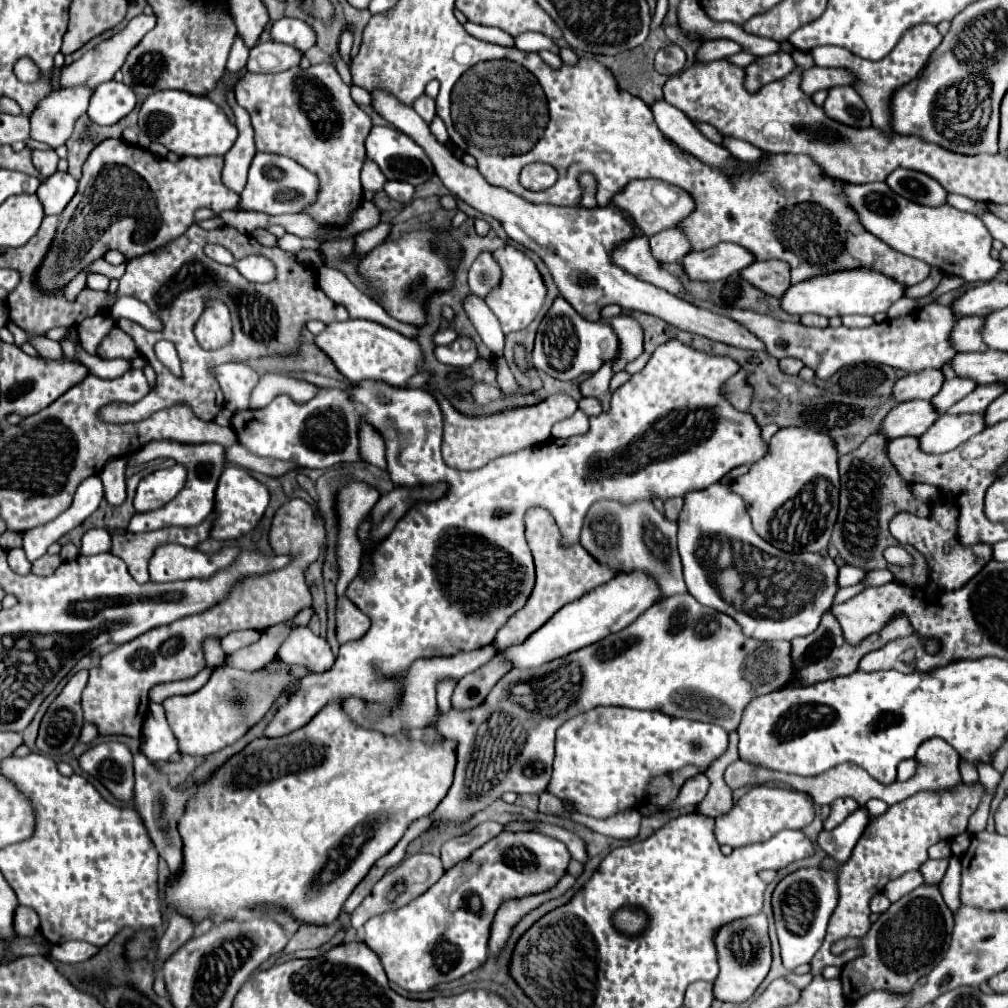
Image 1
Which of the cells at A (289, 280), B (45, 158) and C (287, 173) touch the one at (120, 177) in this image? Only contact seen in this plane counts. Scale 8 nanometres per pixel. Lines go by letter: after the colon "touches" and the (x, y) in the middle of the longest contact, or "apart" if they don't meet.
A: touches (164, 246)
B: apart
C: touches (238, 200)

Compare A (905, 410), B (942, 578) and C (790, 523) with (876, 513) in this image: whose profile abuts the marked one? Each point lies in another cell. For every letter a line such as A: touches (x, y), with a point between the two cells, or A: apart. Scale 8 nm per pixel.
A: touches (884, 435)
B: touches (907, 512)
C: touches (838, 499)

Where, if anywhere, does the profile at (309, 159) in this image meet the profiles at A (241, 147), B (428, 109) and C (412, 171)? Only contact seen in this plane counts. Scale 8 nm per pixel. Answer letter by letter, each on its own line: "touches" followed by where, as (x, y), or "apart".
A: touches (250, 119)
B: apart
C: touches (365, 141)

